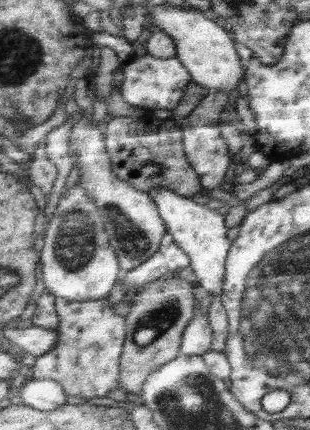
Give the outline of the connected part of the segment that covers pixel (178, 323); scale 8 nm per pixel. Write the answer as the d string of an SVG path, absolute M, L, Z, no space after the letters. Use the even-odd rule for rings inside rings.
M172 277L153 280L133 296L131 310L124 315L131 318L131 338L127 338L127 354L123 354L123 386L129 399L139 399L151 373L181 353L183 333L196 315L197 300L193 300L191 292L193 286L188 281Z

